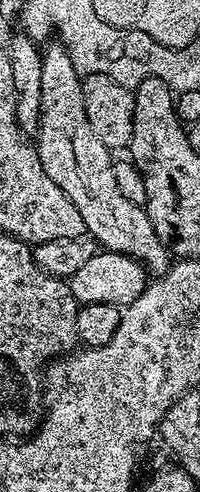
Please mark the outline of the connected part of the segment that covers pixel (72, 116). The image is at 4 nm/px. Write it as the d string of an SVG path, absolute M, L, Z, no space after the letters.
M54 41L50 45L50 48L42 51L42 68L40 69L40 121L36 136L40 165L44 165L44 173L48 173L48 177L52 177L52 181L56 181L56 185L60 185L64 193L68 193L80 217L84 217L86 235L93 239L99 248L132 257L136 262L141 263L151 276L157 277L170 266L171 252L163 236L159 235L158 228L152 225L149 210L145 206L128 201L128 197L120 193L114 172L115 160L110 159L111 148L106 147L104 141L96 137L96 133L92 133L92 125L88 125L88 113L84 113L83 76L76 69L76 65L72 65L72 57L61 42Z

